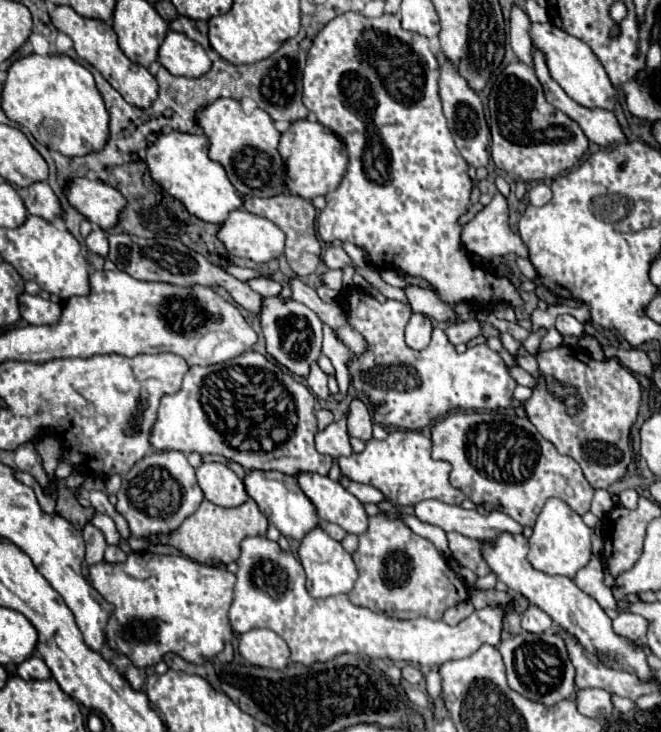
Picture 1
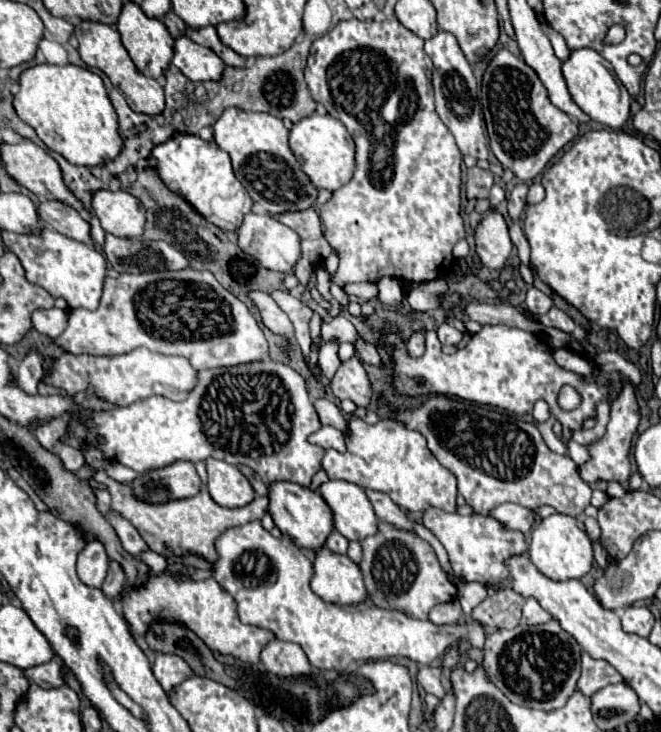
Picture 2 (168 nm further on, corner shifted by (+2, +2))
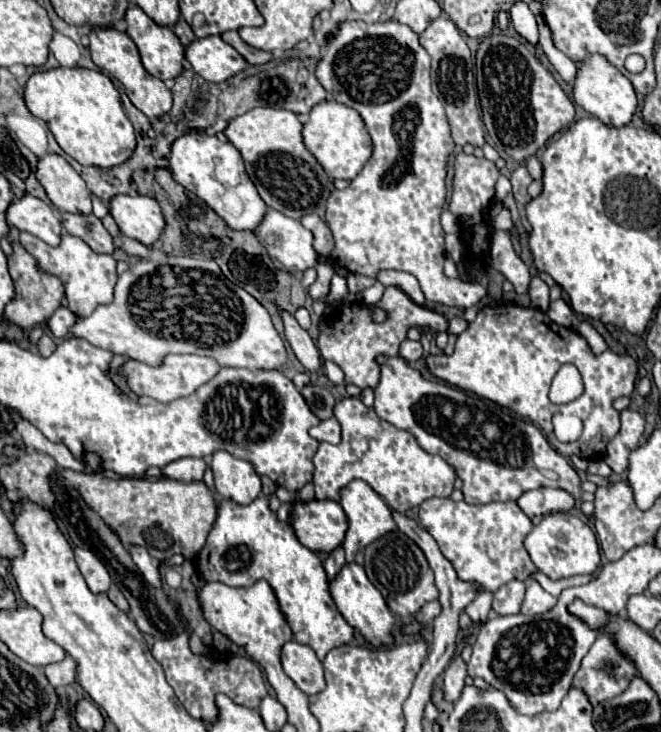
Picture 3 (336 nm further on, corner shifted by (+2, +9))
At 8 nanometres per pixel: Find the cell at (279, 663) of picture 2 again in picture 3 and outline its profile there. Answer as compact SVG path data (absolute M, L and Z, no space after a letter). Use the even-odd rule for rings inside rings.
M297 641L285 643L281 651L281 663L285 673L307 695L315 695L325 689L323 665L311 647L301 645Z

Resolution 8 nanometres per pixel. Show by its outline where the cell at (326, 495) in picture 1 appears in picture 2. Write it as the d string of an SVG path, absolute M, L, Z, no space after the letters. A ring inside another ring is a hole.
M327 480L319 486L319 494L331 508L335 528L347 540L363 540L377 532L377 516L363 488L343 480Z

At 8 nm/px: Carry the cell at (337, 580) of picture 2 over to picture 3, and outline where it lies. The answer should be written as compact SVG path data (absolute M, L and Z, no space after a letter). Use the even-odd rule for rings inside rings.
M357 563L345 565L341 569L341 573L335 577L335 581L329 585L331 597L337 605L337 609L341 611L341 615L345 617L345 621L359 631L367 643L371 643L373 647L385 647L393 643L393 627L395 627L395 617L389 611L383 595L373 587L373 583L367 579L363 567L359 567Z

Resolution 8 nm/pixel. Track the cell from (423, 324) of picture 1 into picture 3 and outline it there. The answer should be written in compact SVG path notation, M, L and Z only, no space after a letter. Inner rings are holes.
M405 339L399 347L399 355L401 359L405 359L407 363L411 361L417 361L421 355L423 355L423 349L421 349L421 343L419 341L411 341L411 339Z

